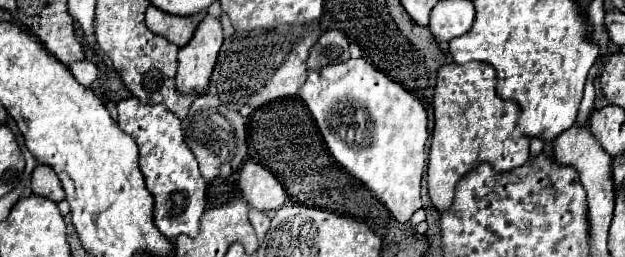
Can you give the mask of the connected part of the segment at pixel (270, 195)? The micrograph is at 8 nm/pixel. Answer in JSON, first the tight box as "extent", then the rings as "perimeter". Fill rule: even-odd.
{"extent":[237,161,287,211],"perimeter":[[[253,161],[241,165],[237,185],[243,199],[259,211],[277,211],[287,199],[281,183],[265,167]]]}

